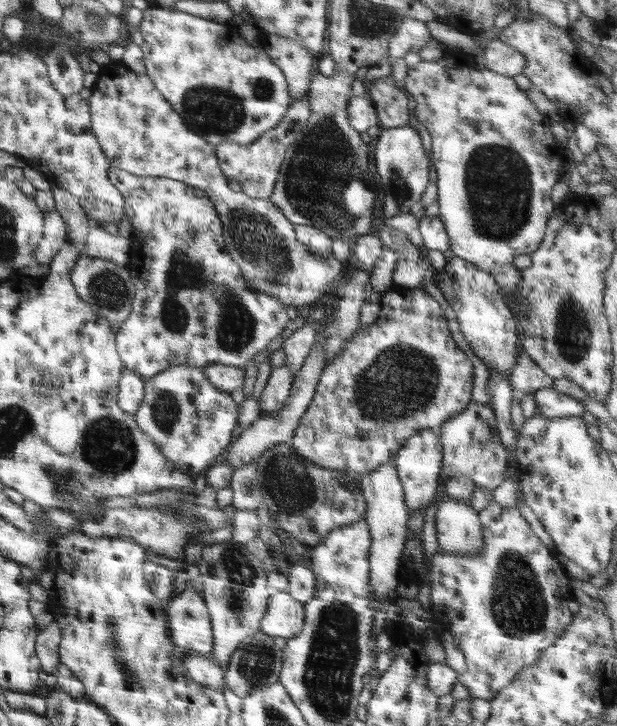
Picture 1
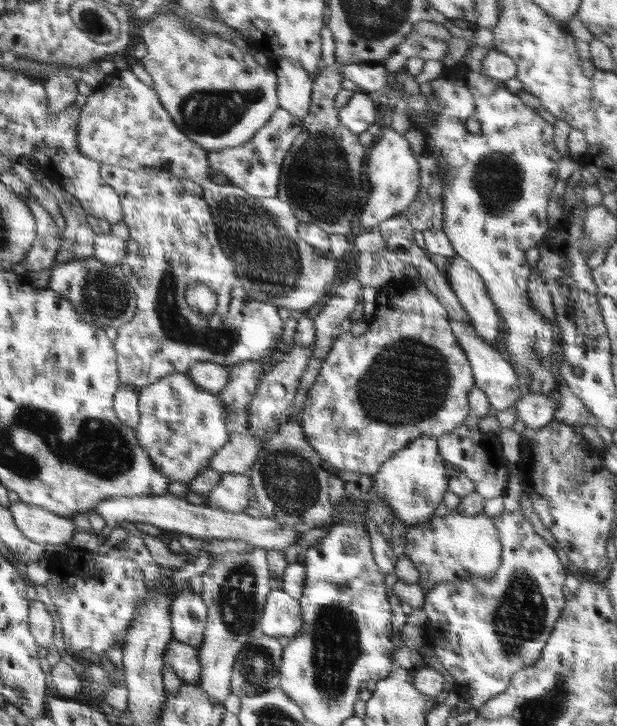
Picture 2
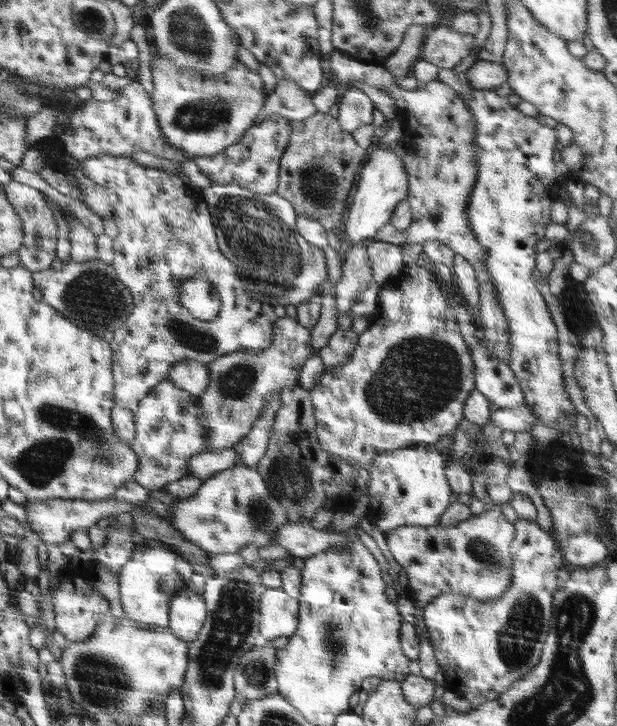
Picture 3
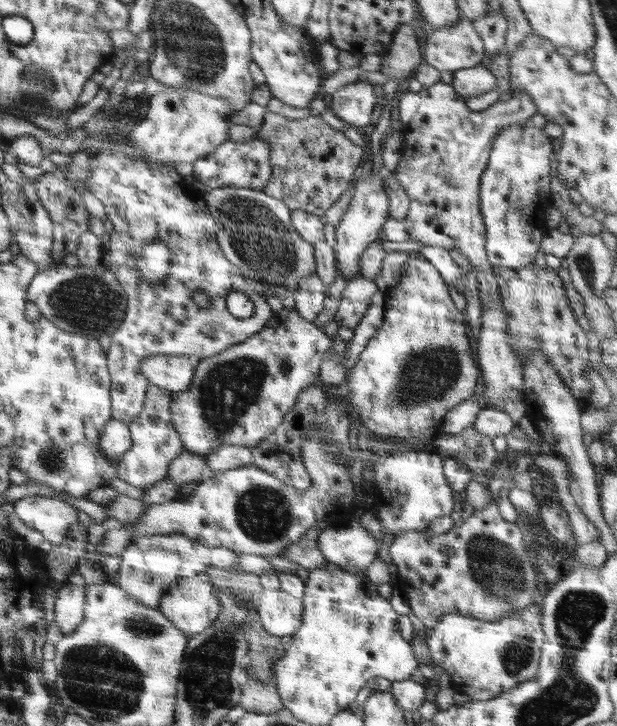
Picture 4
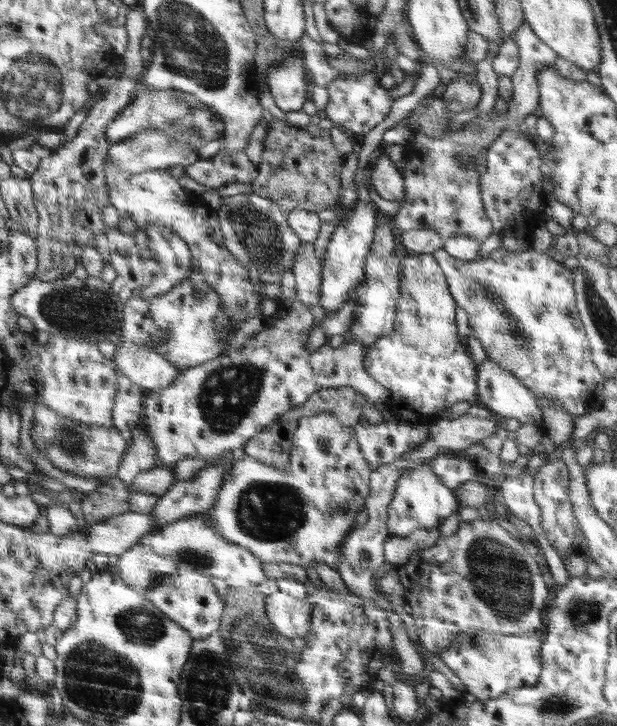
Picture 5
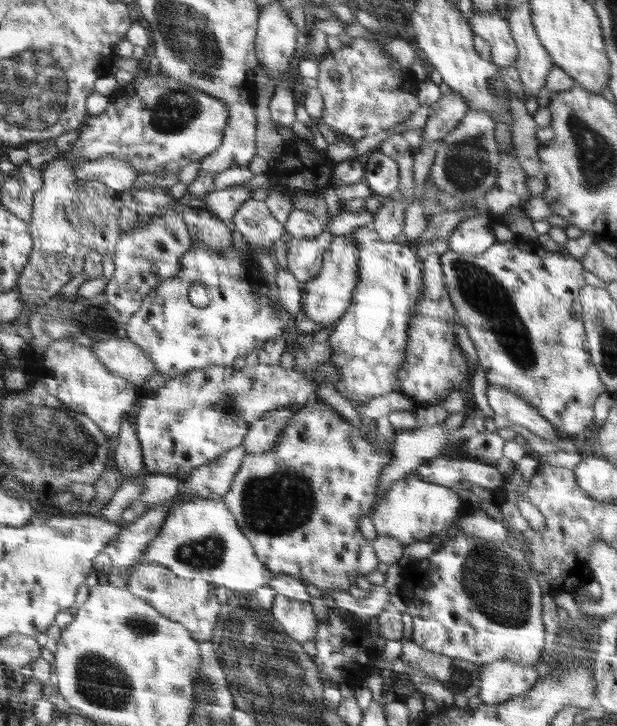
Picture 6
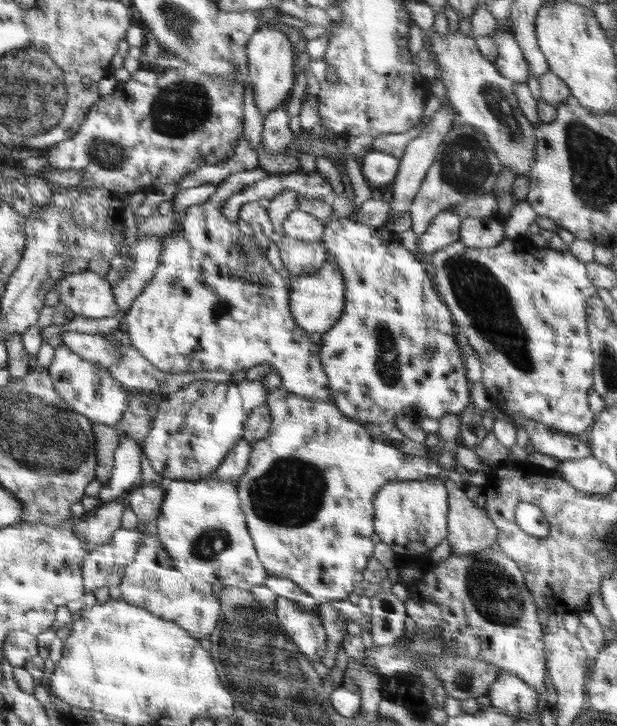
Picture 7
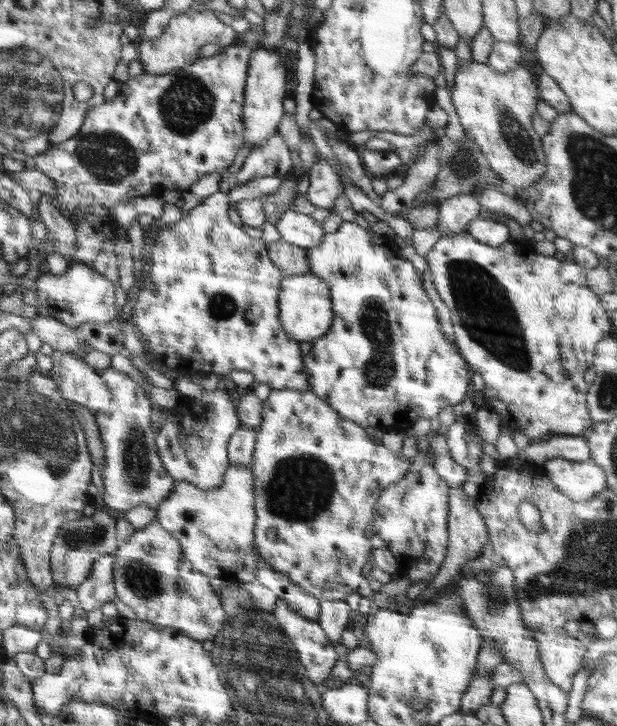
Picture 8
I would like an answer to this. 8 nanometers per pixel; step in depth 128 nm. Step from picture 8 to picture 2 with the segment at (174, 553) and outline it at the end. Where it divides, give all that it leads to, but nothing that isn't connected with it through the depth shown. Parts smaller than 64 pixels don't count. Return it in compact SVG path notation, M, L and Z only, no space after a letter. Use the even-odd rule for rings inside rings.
M190 587L182 590L171 604L170 616L172 638L198 648L208 624L208 608L201 596Z

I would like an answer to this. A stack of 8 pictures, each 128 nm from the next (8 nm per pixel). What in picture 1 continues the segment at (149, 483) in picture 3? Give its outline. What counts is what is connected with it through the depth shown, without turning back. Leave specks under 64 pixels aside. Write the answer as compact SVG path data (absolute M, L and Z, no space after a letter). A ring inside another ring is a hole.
M171 366L156 376L145 381L144 396L135 412L138 428L142 429L158 447L158 450L173 466L184 474L197 478L204 468L210 467L218 454L222 453L232 442L232 430L238 424L238 404L230 393L216 388L203 373L203 367Z

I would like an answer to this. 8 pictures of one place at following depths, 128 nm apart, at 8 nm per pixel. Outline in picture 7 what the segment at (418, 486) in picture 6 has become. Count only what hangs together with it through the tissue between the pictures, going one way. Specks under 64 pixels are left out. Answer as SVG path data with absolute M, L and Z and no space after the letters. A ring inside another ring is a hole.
M444 478L392 481L385 484L373 500L373 527L398 556L416 555L426 559L447 535L448 491Z

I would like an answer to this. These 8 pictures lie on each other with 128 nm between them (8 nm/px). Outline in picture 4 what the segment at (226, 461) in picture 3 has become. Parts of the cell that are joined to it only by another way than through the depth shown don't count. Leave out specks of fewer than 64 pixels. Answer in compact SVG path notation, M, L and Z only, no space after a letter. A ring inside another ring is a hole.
M182 451L169 464L165 480L176 484L200 482L210 474L205 463L205 455Z

